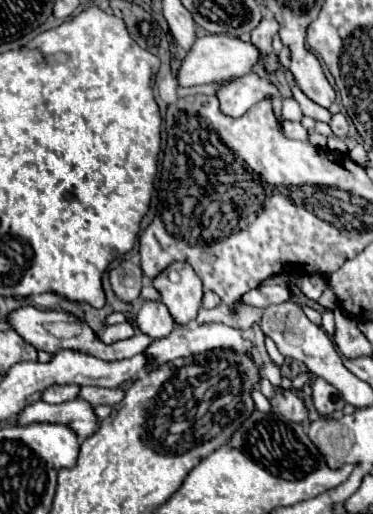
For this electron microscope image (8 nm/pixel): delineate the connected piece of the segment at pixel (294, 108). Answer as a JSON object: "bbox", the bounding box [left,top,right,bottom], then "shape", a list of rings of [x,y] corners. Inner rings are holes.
{"bbox":[282,99,304,121],"shape":[[[284,99],[284,103],[282,103],[282,119],[284,121],[300,121],[302,117],[304,115],[302,115],[300,105],[294,99]]]}

